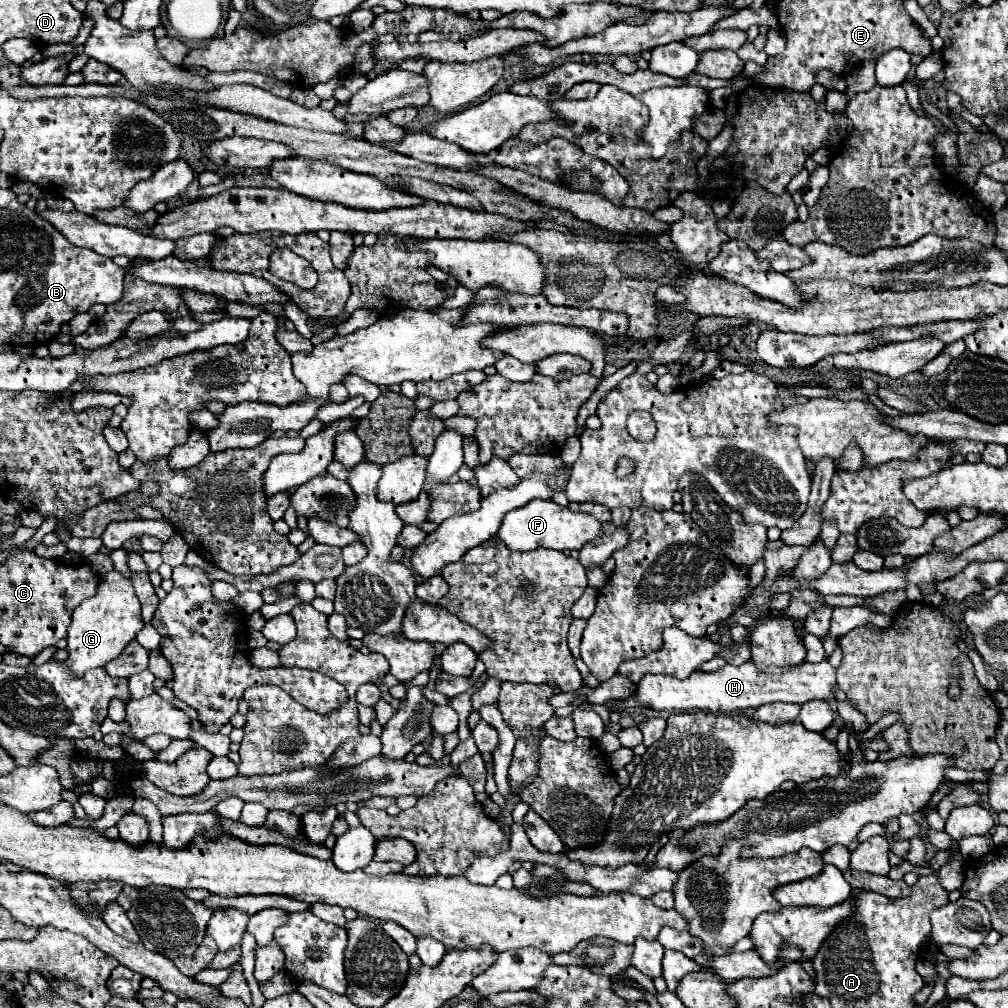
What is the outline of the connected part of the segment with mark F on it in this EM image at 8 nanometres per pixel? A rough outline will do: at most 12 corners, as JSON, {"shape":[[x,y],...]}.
{"shape":[[536,499],[508,511],[510,551],[578,551],[600,535],[592,515]]}

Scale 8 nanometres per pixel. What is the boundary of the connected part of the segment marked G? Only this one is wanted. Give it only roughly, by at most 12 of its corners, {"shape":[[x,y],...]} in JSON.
{"shape":[[116,569],[72,611],[68,665],[104,667],[144,627]]}

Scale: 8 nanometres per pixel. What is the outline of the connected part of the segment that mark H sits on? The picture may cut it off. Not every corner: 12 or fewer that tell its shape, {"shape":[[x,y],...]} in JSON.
{"shape":[[752,661],[686,679],[644,675],[656,711],[742,711],[834,699],[828,663],[756,671]]}

